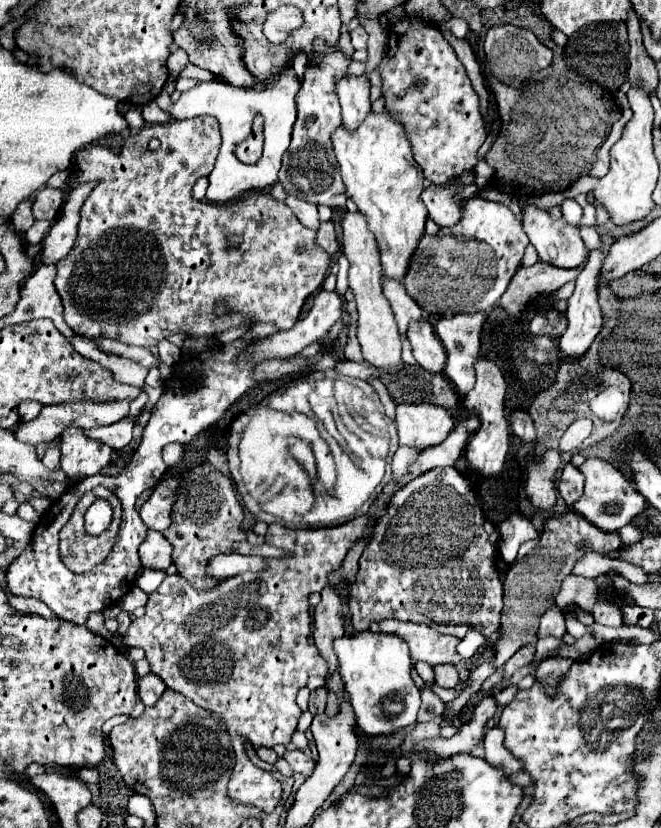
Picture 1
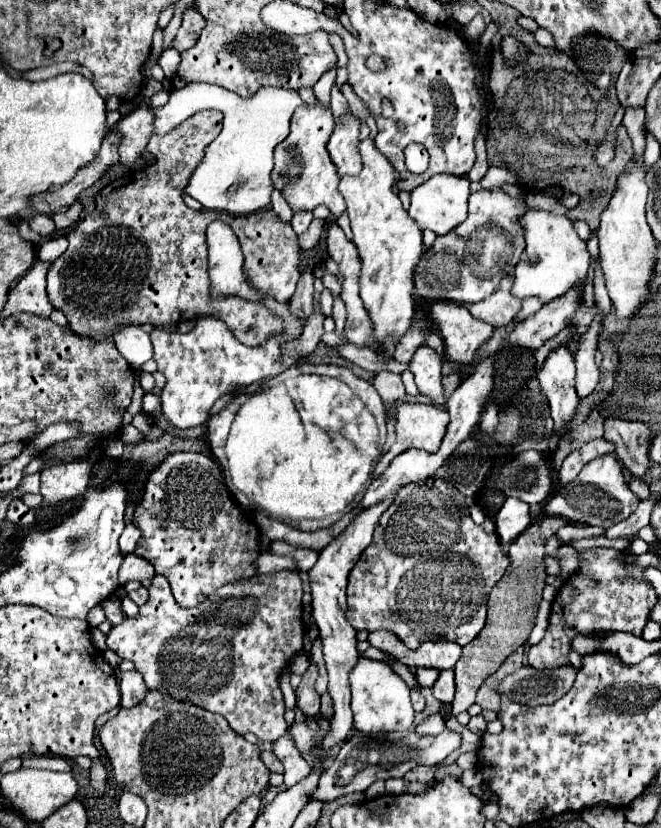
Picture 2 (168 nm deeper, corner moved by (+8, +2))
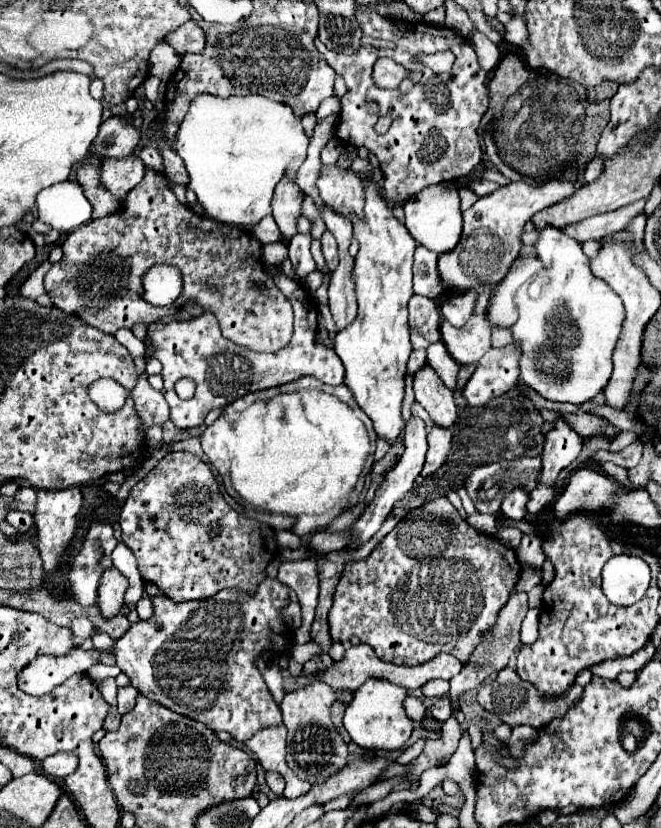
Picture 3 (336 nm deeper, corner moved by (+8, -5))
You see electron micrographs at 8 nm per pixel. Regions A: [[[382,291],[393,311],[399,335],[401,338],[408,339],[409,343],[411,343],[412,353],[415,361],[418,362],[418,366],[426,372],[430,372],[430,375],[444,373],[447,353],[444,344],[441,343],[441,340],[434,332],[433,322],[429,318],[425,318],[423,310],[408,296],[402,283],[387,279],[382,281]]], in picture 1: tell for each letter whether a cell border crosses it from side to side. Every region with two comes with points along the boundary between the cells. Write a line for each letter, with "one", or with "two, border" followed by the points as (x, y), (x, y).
A: two, border (424, 318), (416, 320), (410, 325), (407, 330), (408, 338)

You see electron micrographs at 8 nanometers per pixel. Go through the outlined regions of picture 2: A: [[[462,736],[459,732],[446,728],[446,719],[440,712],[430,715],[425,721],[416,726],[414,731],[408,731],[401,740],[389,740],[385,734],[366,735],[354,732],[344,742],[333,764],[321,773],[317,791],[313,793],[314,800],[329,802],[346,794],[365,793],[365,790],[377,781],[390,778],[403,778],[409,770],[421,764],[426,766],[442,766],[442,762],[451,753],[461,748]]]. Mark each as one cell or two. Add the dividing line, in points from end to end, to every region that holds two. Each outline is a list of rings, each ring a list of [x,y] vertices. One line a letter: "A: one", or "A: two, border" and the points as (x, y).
A: two, border (445, 728), (435, 735), (422, 735), (414, 731)

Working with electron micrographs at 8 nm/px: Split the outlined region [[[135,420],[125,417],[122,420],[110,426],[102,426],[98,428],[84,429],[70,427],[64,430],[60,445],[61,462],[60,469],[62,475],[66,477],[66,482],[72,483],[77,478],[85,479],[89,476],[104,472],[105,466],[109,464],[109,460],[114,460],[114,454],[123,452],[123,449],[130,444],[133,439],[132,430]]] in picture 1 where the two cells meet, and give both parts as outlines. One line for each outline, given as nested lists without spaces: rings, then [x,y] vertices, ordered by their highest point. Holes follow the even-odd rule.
[[[125,417],[110,426],[84,429],[87,438],[94,439],[101,444],[109,446],[115,453],[123,452],[123,449],[133,439],[132,430],[135,420]]]
[[[67,428],[61,438],[60,469],[68,483],[77,478],[85,479],[102,473],[106,470],[103,468],[109,464],[111,455],[114,460],[115,451],[105,444],[87,438],[81,428]]]

